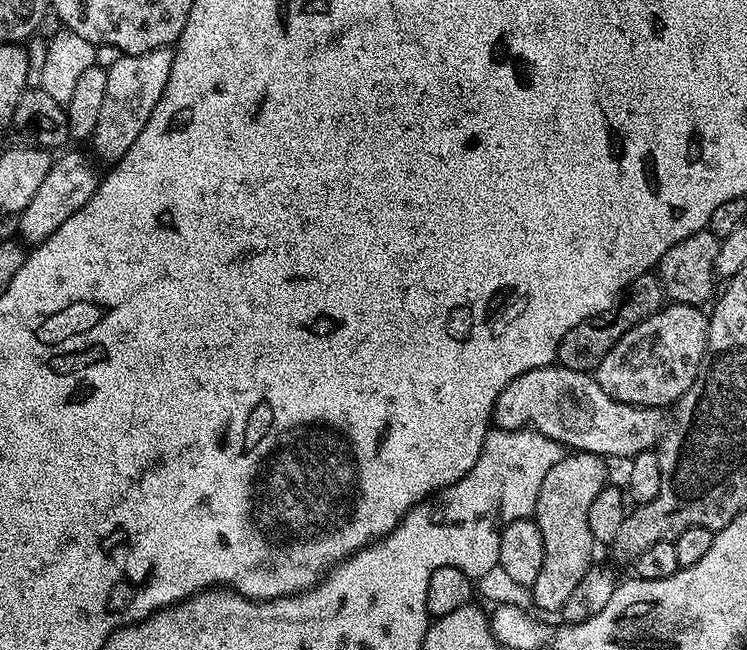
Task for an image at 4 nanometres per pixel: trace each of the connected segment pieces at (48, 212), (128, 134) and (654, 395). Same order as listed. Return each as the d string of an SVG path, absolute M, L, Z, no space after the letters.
M68 152L61 160L57 159L46 174L46 179L42 182L42 186L38 186L38 191L34 193L34 198L30 198L28 205L18 213L20 232L25 236L23 239L29 245L35 246L46 238L50 238L50 234L54 234L54 230L66 218L73 216L92 197L96 192L97 183L98 172L96 176L95 166L87 164L82 153Z
M167 47L155 48L137 56L120 54L112 65L107 65L105 97L102 98L101 112L92 130L90 144L94 151L104 152L108 162L119 160L134 138L138 138L142 126L146 126L170 76L172 53L173 49Z
M669 303L658 314L646 318L638 326L623 332L620 339L604 353L594 368L598 386L623 404L639 404L642 408L664 408L675 405L693 382L706 355L708 347L709 313L695 304Z

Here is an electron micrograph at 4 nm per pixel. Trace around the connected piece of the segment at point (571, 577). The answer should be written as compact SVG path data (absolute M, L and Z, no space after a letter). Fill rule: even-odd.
M573 451L561 455L558 463L542 478L540 493L534 509L539 523L543 525L544 557L538 578L530 585L532 600L544 612L559 613L574 586L582 582L582 574L593 563L594 541L590 534L588 515L592 503L606 487L608 476L605 457L595 452ZM572 455L572 456L568 456ZM540 515L540 516L539 516Z

